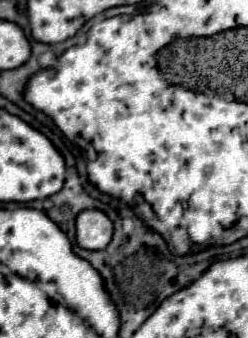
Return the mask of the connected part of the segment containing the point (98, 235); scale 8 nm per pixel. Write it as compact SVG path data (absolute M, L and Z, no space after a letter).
M96 208L82 210L76 218L76 240L80 248L102 250L108 246L114 234L112 220Z

